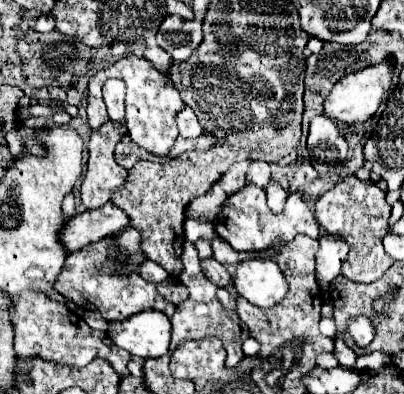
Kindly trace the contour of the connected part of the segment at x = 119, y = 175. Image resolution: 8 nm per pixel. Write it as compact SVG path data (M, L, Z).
M107 122L103 124L99 130L93 132L91 136L91 142L89 142L89 162L87 162L87 174L83 178L83 184L81 184L81 202L87 210L93 210L93 208L99 208L103 204L107 204L115 192L115 188L123 186L125 180L127 180L127 170L121 168L117 162L115 162L115 146L117 142L121 140L121 136L127 134L127 128L123 124L115 124L115 122Z

